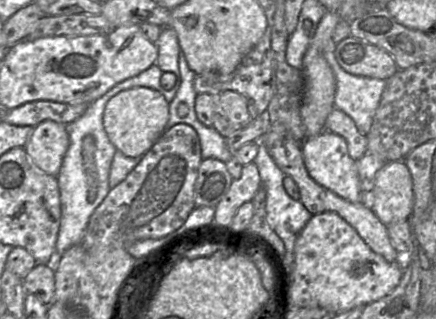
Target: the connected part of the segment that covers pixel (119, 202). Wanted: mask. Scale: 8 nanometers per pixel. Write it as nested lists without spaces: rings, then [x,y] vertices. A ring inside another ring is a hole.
[[[179,123],[166,130],[155,142],[151,149],[142,156],[139,164],[130,172],[124,181],[112,188],[103,202],[95,209],[91,215],[86,230],[86,235],[95,239],[95,244],[102,244],[110,247],[122,247],[128,251],[129,246],[138,240],[163,238],[179,229],[188,218],[191,211],[195,208],[194,203],[194,184],[198,174],[198,168],[202,161],[200,140],[197,132],[190,125]]]

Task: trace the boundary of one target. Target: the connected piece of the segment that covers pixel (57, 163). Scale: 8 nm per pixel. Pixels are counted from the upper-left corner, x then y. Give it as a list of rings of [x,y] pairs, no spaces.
[[[46,120],[33,128],[24,149],[35,167],[57,176],[69,144],[66,125]]]

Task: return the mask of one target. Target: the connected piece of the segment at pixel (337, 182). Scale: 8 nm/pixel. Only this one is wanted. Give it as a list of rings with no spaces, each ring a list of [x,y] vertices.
[[[323,130],[316,136],[305,138],[301,148],[305,167],[315,182],[348,201],[365,201],[365,194],[360,188],[356,160],[350,156],[344,138],[331,131]]]

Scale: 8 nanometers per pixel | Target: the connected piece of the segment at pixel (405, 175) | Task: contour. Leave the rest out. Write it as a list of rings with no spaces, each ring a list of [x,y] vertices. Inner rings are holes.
[[[403,160],[386,162],[377,172],[369,206],[385,225],[408,220],[414,205],[410,171]]]

